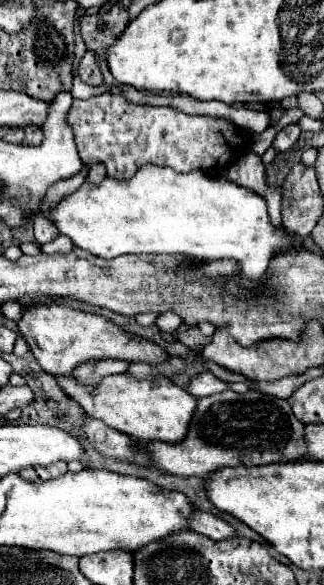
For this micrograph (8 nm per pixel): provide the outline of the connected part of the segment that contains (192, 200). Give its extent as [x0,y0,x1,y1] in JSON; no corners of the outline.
[47,165,295,283]

